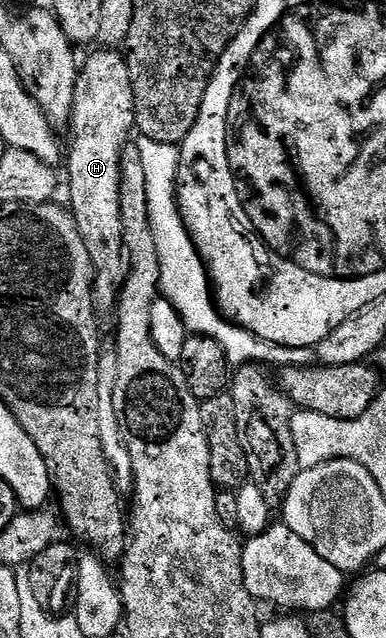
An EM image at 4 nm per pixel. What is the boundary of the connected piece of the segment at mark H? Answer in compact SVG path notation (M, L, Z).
M98 50L85 61L81 61L78 77L74 86L72 110L70 111L70 152L65 153L66 180L70 183L69 212L74 215L74 221L80 232L80 238L87 247L88 258L94 267L94 308L115 307L118 290L124 275L124 257L122 255L122 223L120 222L120 186L122 149L131 139L130 132L134 126L134 95L132 82L128 74L126 57L118 50Z

